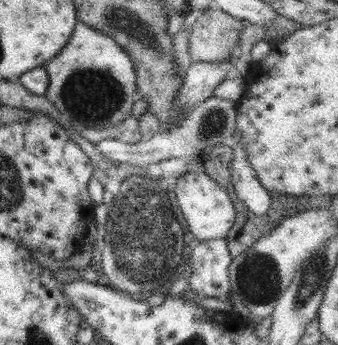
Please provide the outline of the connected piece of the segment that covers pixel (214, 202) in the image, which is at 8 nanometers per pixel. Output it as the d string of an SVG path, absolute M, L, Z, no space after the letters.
M187 172L180 176L172 187L175 192L177 203L181 207L187 227L193 233L196 242L210 239L223 239L229 229L233 227L236 207L234 197L223 189L213 178L205 172Z

